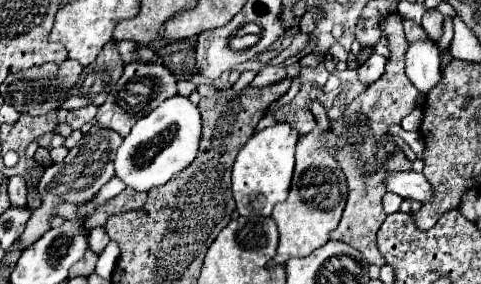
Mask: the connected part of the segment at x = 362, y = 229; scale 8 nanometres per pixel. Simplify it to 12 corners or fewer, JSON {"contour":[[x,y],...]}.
{"contour":[[387,17],[387,69],[331,123],[349,199],[331,239],[385,265],[375,233],[387,171],[411,169],[387,127],[415,109],[401,17]]}

